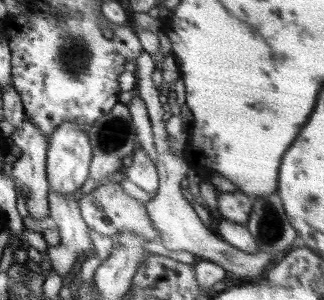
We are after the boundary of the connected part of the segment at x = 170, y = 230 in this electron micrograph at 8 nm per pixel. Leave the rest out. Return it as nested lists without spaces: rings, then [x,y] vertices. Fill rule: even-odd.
[[[143,50],[139,58],[135,59],[136,70],[136,91],[138,97],[143,100],[148,110],[148,117],[152,124],[152,133],[154,140],[155,152],[157,152],[156,158],[156,171],[159,176],[159,190],[157,196],[154,196],[150,200],[150,203],[144,204],[148,210],[149,218],[152,220],[153,228],[158,232],[157,238],[159,243],[169,251],[187,251],[194,256],[200,257],[202,260],[207,260],[222,266],[226,272],[231,272],[233,276],[245,280],[245,283],[259,278],[263,274],[263,270],[269,267],[275,262],[276,259],[271,259],[271,256],[267,253],[247,253],[231,246],[222,240],[222,238],[211,230],[207,229],[203,222],[199,219],[199,216],[192,208],[192,204],[187,202],[187,199],[183,197],[181,193],[181,182],[185,179],[186,172],[190,169],[189,165],[183,160],[178,159],[171,151],[168,145],[168,133],[165,130],[166,122],[163,121],[163,107],[159,101],[159,94],[162,92],[159,90],[153,81],[151,80],[152,72],[157,68],[152,54]]]

